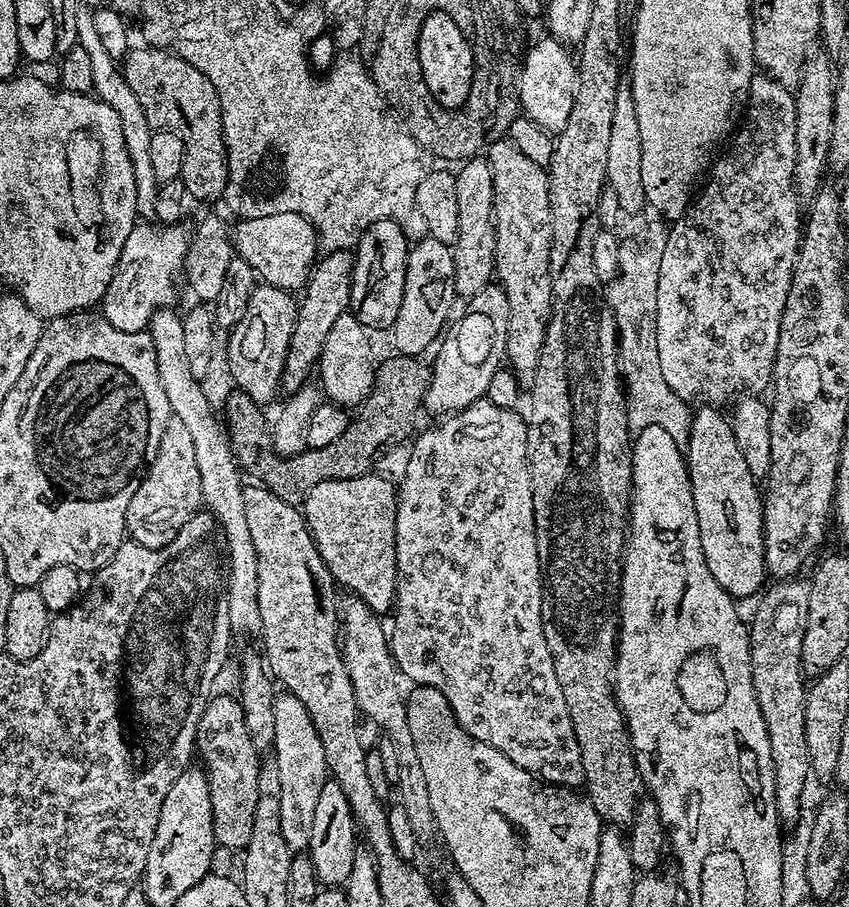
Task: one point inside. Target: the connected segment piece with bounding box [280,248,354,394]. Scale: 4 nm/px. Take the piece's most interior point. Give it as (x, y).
(328, 294)

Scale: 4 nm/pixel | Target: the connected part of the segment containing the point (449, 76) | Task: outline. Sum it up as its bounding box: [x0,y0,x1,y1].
[418,11,476,110]

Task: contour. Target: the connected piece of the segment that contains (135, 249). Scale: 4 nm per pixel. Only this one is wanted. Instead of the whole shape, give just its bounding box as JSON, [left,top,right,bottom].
[102,222,189,332]

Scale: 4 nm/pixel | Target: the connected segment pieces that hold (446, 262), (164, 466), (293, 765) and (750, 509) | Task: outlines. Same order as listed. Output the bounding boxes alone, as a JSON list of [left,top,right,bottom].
[[390,238,458,358],[124,418,201,548],[274,694,330,854],[686,406,766,598]]

